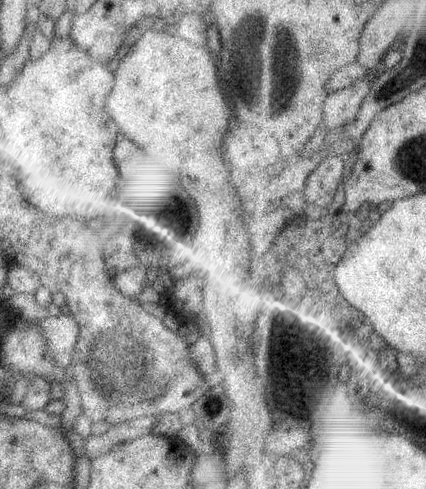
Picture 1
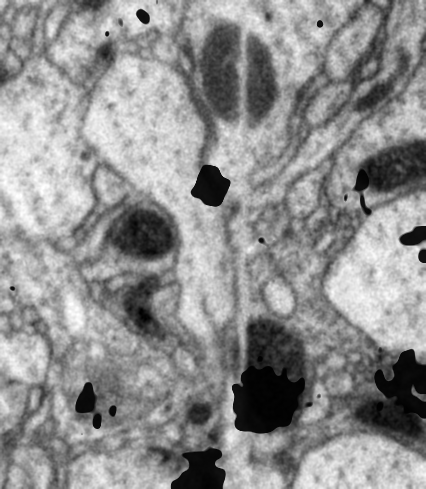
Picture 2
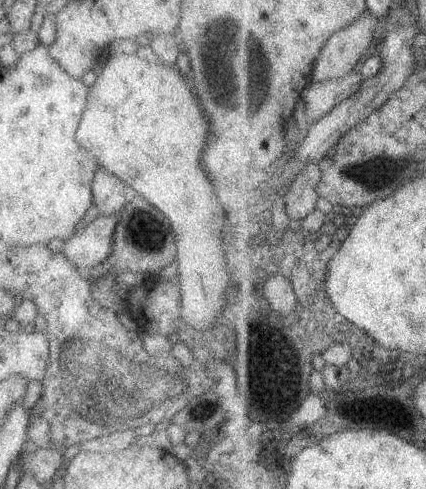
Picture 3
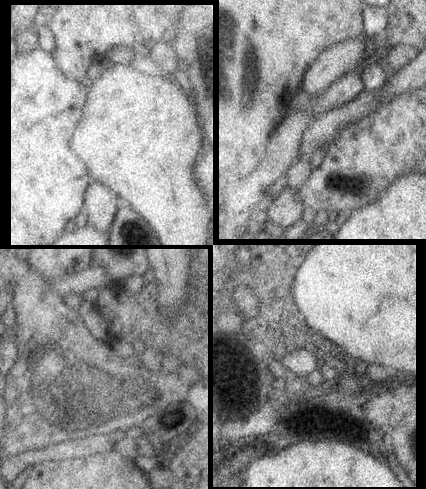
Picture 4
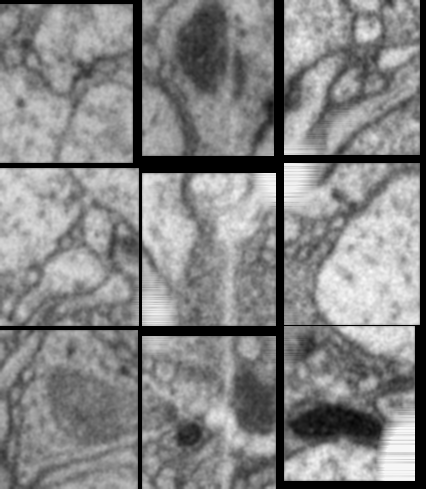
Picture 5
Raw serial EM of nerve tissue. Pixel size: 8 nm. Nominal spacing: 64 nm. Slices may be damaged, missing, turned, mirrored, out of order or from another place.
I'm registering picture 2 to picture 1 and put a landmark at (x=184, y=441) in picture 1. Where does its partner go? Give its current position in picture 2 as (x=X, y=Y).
(x=168, y=454)

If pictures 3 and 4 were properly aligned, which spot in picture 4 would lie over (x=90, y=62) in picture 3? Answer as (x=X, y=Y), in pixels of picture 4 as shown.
(x=90, y=69)

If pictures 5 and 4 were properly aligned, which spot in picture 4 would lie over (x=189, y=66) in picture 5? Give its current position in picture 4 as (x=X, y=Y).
(x=203, y=65)

